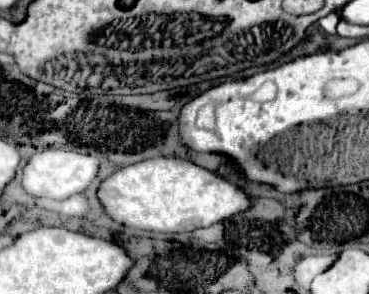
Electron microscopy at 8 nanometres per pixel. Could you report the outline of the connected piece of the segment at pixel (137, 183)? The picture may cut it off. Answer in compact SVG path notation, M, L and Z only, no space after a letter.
M153 158L119 168L101 182L97 198L113 222L147 232L193 232L231 218L249 206L249 196L235 184L177 158Z

